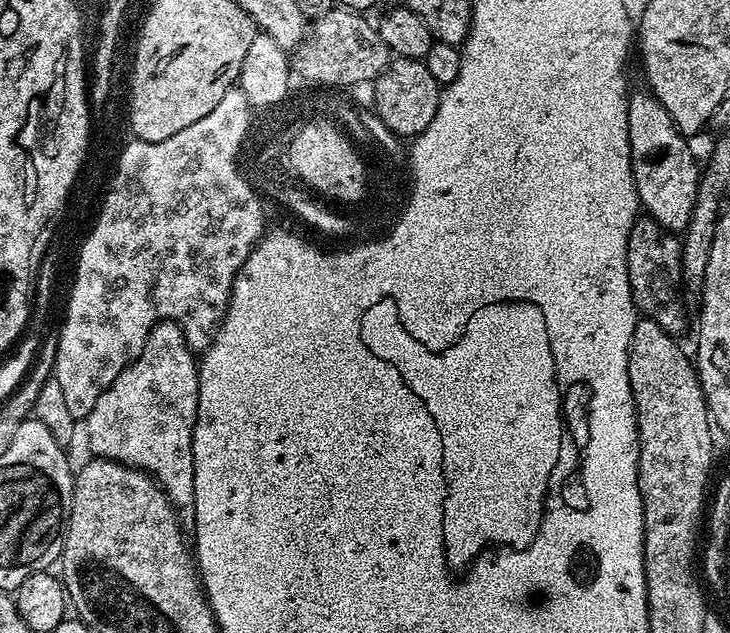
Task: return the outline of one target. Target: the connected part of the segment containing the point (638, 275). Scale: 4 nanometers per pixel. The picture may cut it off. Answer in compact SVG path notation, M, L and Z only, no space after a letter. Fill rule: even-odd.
M640 214L632 223L626 250L630 290L639 315L658 322L662 330L666 330L675 337L679 337L680 331L688 324L688 312L684 309L684 296L680 293L680 280L685 279L680 253L681 243L679 235L667 232L661 224L654 222L652 216Z

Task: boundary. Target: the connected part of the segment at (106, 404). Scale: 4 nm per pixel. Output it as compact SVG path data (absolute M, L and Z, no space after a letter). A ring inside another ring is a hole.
M162 320L150 330L138 358L114 378L82 424L88 431L91 455L148 473L164 489L184 526L196 519L192 508L192 431L198 410L199 385L198 360L186 342L184 331L173 320Z

